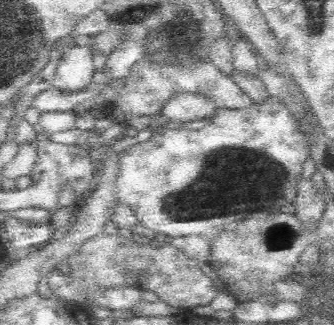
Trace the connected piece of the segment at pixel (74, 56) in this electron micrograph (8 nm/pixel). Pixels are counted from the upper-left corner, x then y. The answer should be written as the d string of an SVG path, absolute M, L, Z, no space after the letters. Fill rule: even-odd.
M87 41L65 47L59 55L59 65L52 82L54 88L69 93L86 89L97 71L92 62L95 52L92 43Z

